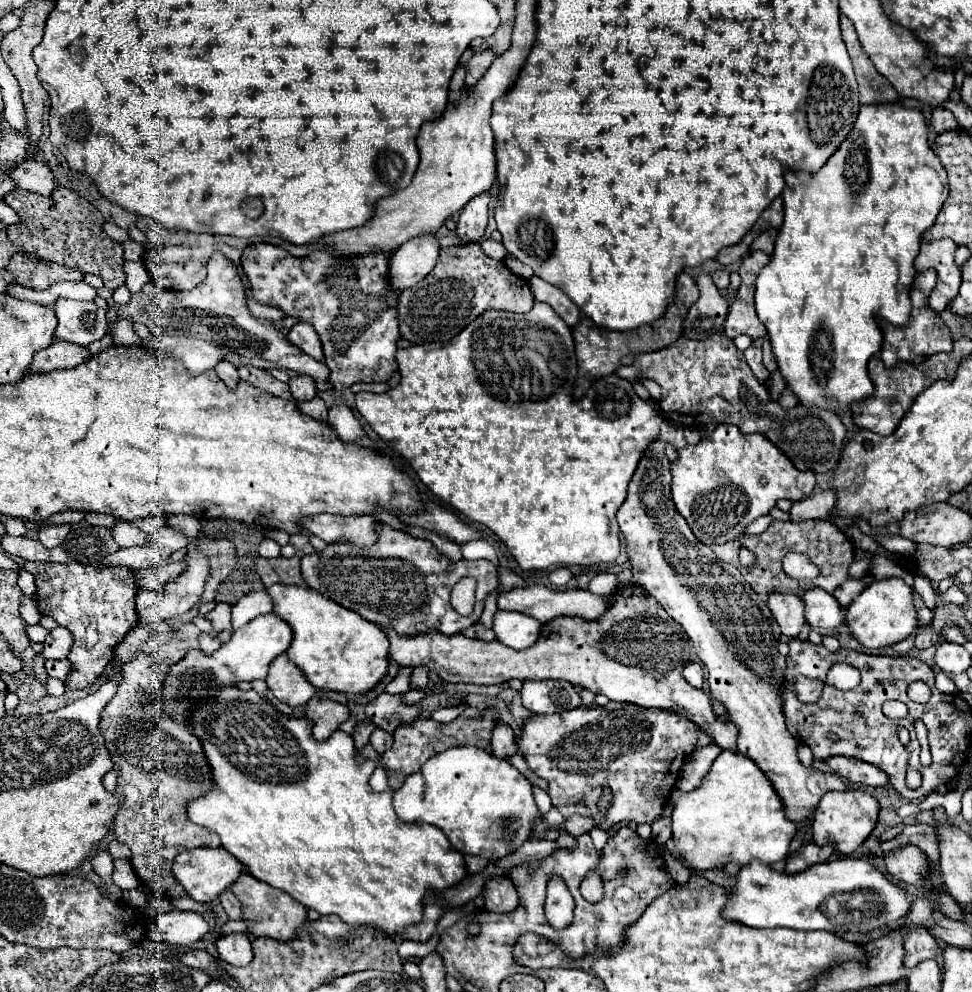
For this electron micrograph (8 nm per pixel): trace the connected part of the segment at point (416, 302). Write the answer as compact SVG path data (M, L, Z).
M478 242L450 246L442 250L438 264L422 282L418 282L412 288L406 288L400 294L400 336L410 340L412 344L448 342L484 310L494 308L524 314L530 312L532 304L534 298L528 282L512 274L502 262L488 258Z

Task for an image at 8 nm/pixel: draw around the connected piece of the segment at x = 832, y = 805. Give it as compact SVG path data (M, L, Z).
M860 790L848 792L828 792L822 796L820 804L816 806L816 818L812 824L812 838L818 846L832 846L834 852L842 856L850 856L874 830L878 822L880 802Z

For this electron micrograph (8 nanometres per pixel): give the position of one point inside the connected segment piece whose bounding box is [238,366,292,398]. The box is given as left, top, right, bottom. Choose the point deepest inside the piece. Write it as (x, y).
(257, 376)

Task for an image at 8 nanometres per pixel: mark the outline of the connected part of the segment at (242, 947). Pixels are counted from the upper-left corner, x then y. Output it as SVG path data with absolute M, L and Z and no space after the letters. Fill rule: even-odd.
M228 934L220 936L216 942L220 960L230 966L246 966L252 960L252 948L248 934Z

